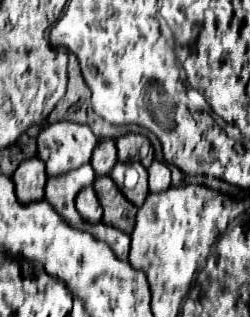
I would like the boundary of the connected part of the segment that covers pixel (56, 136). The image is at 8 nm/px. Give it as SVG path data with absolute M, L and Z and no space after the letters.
M56 122L38 136L38 156L46 164L48 176L60 176L88 164L98 138L88 126L76 122Z

